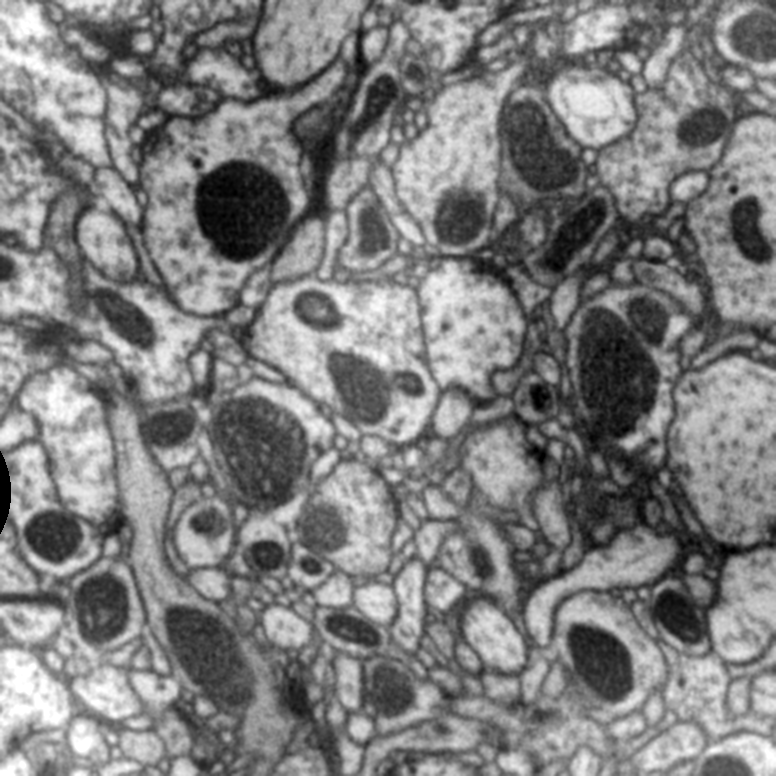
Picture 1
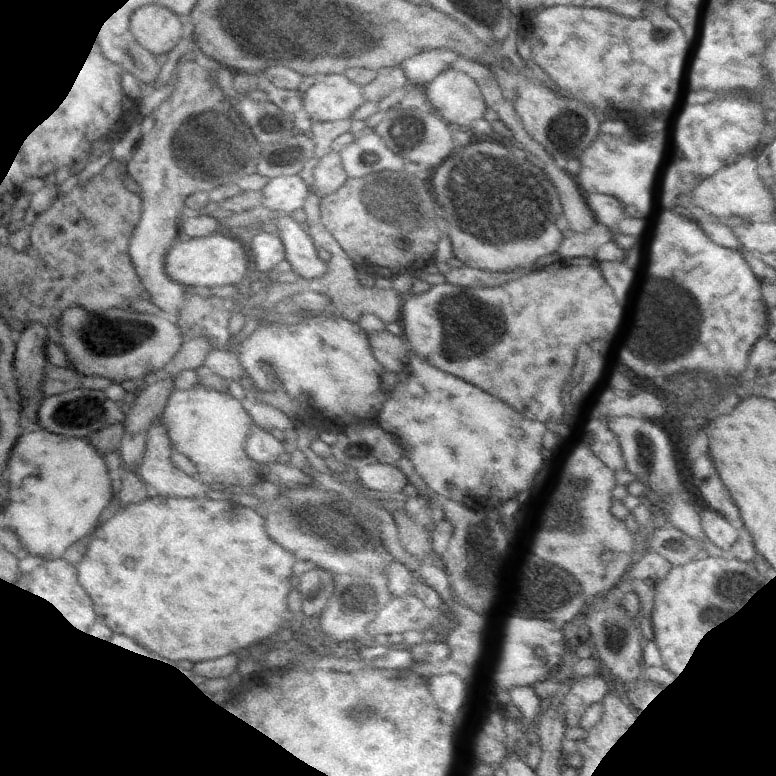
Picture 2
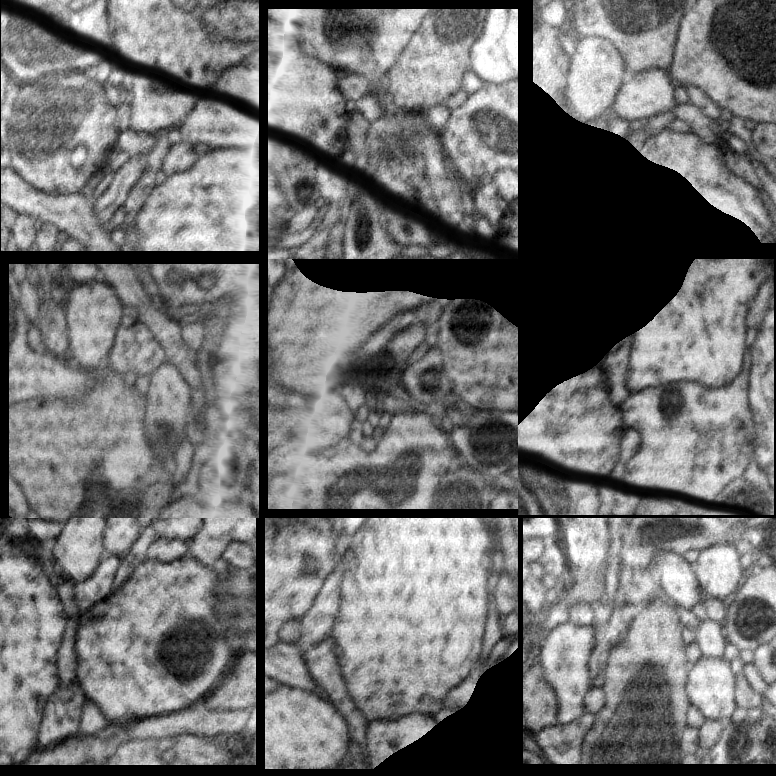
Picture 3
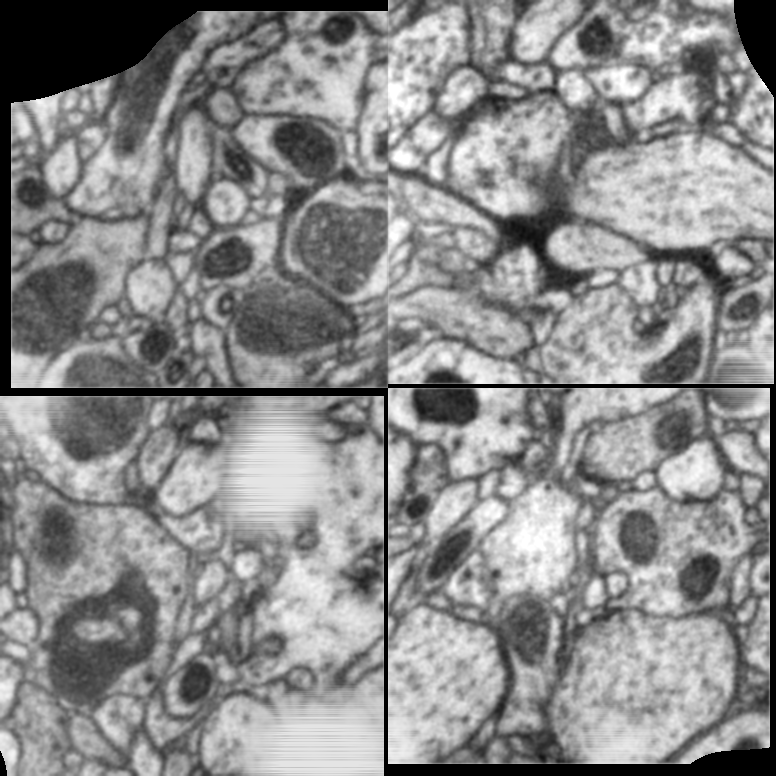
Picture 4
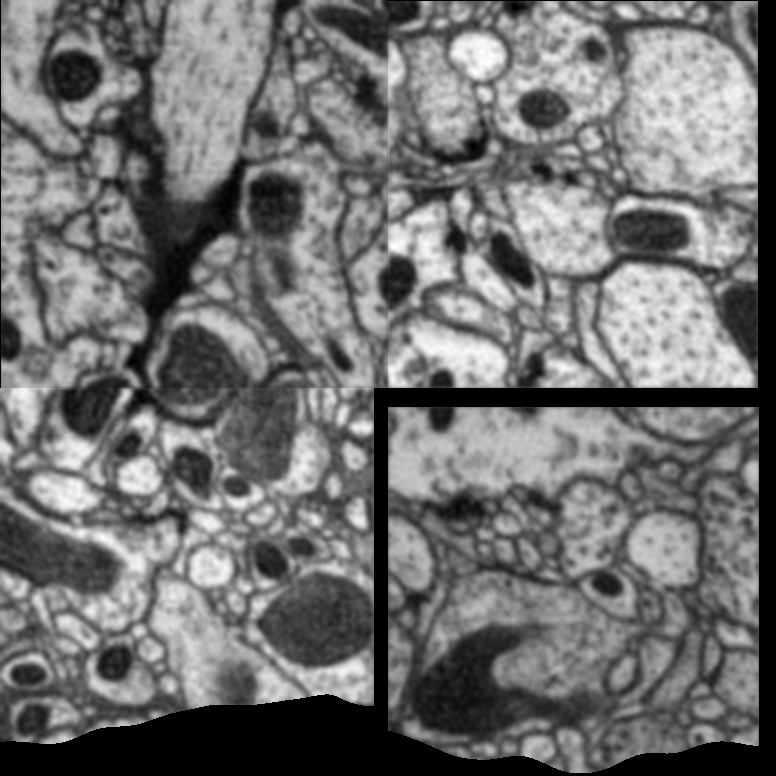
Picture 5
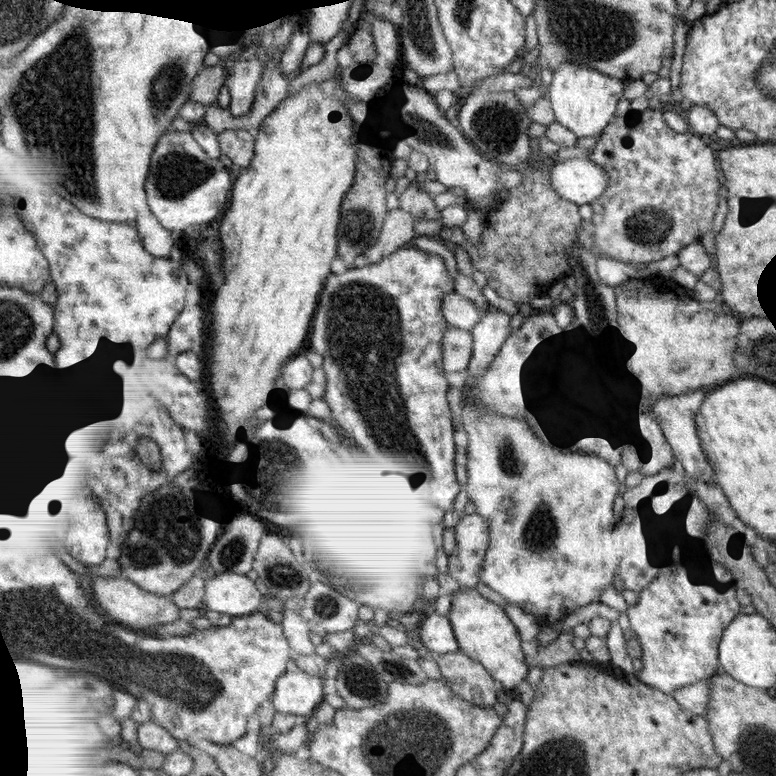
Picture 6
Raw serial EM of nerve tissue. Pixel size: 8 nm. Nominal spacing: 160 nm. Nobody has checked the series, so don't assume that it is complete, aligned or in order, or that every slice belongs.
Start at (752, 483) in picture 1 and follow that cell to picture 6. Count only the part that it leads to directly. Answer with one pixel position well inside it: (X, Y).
(764, 453)

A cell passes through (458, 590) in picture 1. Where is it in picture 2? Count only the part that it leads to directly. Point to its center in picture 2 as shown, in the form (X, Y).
(267, 252)

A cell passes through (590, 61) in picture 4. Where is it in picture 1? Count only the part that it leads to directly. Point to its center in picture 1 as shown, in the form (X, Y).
(121, 195)

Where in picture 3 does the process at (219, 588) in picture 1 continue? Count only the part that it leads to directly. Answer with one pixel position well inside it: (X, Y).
(679, 582)

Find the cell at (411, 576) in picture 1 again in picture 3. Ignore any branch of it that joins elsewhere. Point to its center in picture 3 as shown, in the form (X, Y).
(123, 181)

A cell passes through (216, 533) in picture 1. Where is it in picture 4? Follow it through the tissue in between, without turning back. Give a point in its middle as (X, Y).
(225, 202)

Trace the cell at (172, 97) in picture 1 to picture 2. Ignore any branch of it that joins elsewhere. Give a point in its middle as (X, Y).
(766, 356)

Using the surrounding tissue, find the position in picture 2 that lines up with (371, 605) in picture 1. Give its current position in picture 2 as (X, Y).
(288, 187)

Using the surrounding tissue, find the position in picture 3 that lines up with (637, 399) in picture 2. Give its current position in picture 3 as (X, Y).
(272, 431)

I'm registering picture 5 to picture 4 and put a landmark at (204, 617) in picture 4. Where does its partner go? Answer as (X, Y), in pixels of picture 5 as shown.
(554, 569)

